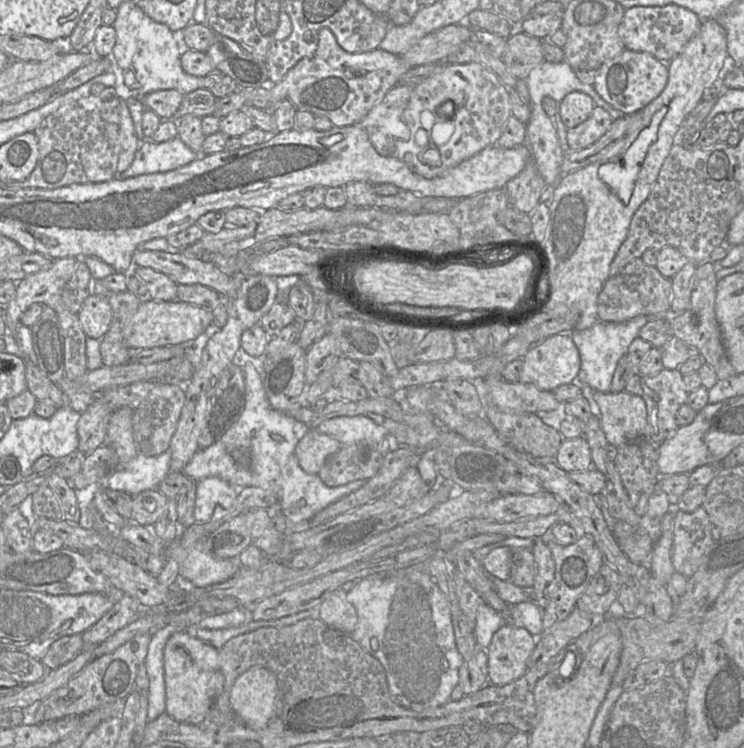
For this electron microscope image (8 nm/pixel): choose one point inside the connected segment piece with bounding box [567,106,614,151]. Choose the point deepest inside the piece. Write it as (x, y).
(582, 136)

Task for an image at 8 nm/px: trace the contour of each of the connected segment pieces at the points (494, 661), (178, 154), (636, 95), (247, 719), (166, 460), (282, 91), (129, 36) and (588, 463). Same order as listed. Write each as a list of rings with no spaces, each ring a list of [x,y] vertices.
[[[503,623],[486,648],[488,683],[494,686],[504,686],[520,678],[527,670],[527,660],[535,648],[536,638],[523,627]]]
[[[180,138],[156,143],[142,140],[132,164],[115,179],[126,179],[144,174],[168,172],[187,165],[199,155],[193,152]]]
[[[626,49],[600,66],[593,87],[613,108],[626,115],[631,115],[655,100],[665,89],[668,78],[667,63],[658,60],[651,54]]]
[[[252,667],[234,682],[230,703],[237,716],[251,729],[264,728],[275,713],[278,682],[275,674],[263,667]]]
[[[170,449],[158,456],[138,453],[129,462],[108,473],[102,483],[112,490],[130,494],[157,489],[170,473],[170,463]]]
[[[323,28],[315,54],[298,61],[280,82],[267,86],[274,103],[289,100],[297,110],[327,117],[335,127],[351,126],[359,123],[410,68],[401,55],[379,48],[348,53],[339,46],[331,30]]]
[[[123,2],[116,12],[116,20],[112,25],[116,31],[116,43],[110,58],[118,70],[134,73],[143,95],[170,89],[184,95],[206,88],[204,77],[190,75],[182,69],[180,58],[183,47],[166,25],[149,18],[136,4]]]
[[[584,436],[564,439],[554,460],[567,473],[588,470],[593,466],[591,450]]]

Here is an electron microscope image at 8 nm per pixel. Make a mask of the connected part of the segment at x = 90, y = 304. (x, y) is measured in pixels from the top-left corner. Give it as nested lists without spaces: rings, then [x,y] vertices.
[[[92,292],[82,303],[77,317],[87,337],[101,339],[109,330],[113,312],[105,297]]]

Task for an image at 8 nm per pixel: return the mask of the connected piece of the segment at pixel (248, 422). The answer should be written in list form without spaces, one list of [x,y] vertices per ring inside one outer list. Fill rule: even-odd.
[[[251,363],[242,364],[239,367],[245,379],[245,409],[219,442],[195,453],[184,468],[183,472],[187,477],[194,481],[219,477],[238,489],[255,486],[274,491],[279,496],[282,512],[290,525],[308,522],[330,504],[366,484],[368,480],[354,480],[341,486],[330,487],[320,479],[318,474],[305,472],[298,462],[295,448],[311,428],[287,413],[275,410],[270,405],[262,378]],[[236,448],[250,455],[253,461],[251,467],[244,468],[235,462],[231,453]]]

